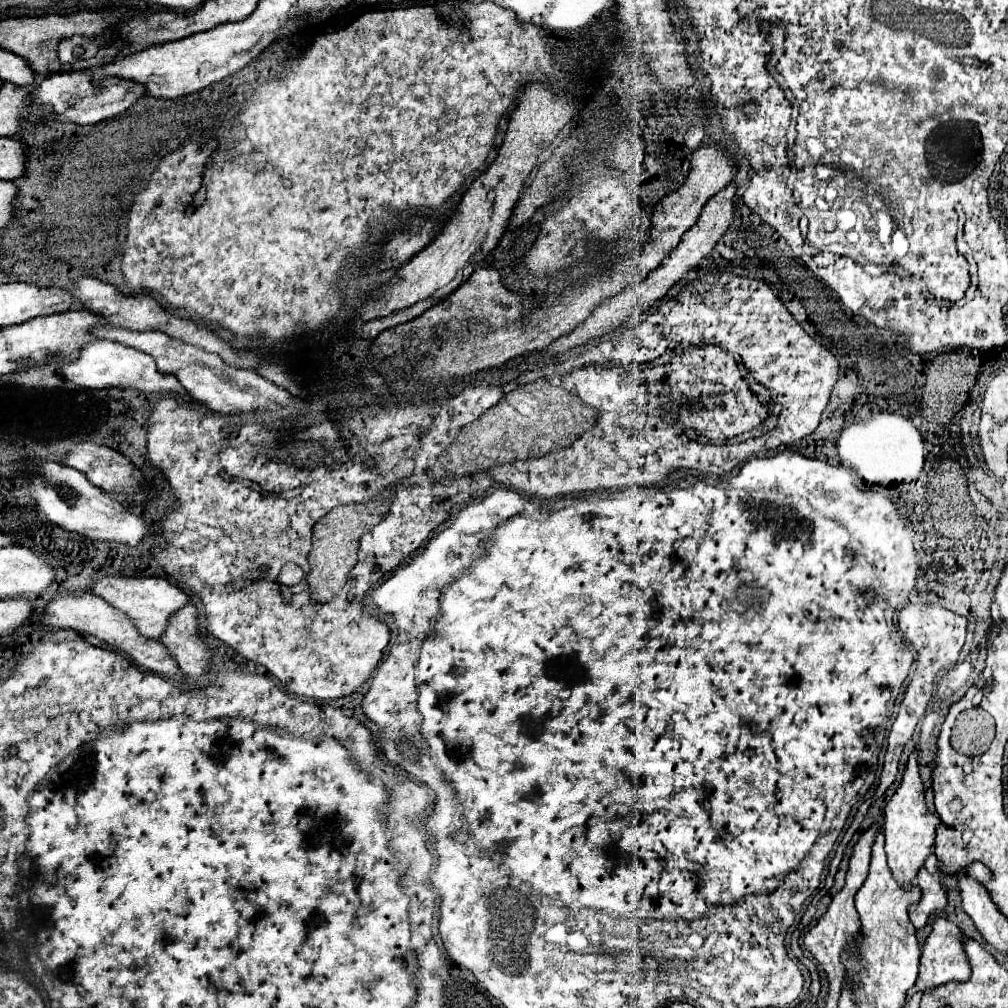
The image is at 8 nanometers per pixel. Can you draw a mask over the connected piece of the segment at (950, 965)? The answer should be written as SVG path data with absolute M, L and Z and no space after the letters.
M937 917L933 923L933 931L929 933L925 945L923 945L923 953L921 953L921 963L919 963L919 977L917 983L909 989L907 999L917 993L917 991L925 991L925 989L935 989L939 985L945 985L949 981L967 981L971 975L969 971L969 959L965 959L965 949L963 949L963 931L951 923L949 919Z

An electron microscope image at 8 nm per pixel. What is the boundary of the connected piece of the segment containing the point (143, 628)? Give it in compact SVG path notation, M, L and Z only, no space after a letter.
M105 577L99 583L95 583L93 593L103 597L109 605L113 605L115 609L127 613L141 635L145 637L153 637L159 639L165 631L165 623L169 621L169 615L185 605L191 603L191 599L175 585L171 585L167 579L163 577L147 577L147 579L129 579L129 577Z

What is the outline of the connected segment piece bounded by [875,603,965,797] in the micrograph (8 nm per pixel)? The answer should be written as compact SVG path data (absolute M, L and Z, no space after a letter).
M909 603L905 609L899 611L899 629L903 629L905 639L917 651L917 669L913 673L913 679L911 679L911 683L907 687L907 693L905 693L905 699L899 707L899 715L897 715L893 727L891 727L891 733L889 733L889 747L887 747L887 755L885 755L885 763L883 763L883 771L881 771L881 777L879 777L879 787L875 791L875 797L881 797L889 789L889 785L895 781L903 745L911 739L913 727L925 715L927 703L933 695L933 687L935 687L939 675L943 671L947 671L951 665L955 665L955 661L961 653L961 647L965 643L965 621L955 619L955 615L949 609L941 607L941 605Z

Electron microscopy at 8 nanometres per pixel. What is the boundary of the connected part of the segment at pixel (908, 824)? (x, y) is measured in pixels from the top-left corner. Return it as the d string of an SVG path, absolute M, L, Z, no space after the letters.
M917 751L909 757L903 781L891 801L885 807L885 823L883 823L883 833L885 833L885 851L887 851L887 861L893 871L893 877L905 885L913 883L917 877L917 871L925 865L925 859L933 853L933 843L935 843L935 829L941 823L939 815L929 813L925 805L925 789L923 781L919 777L919 765L917 765Z

